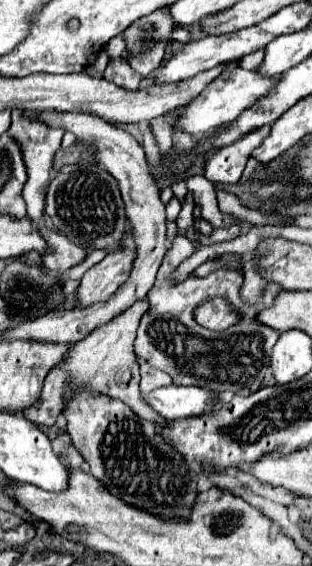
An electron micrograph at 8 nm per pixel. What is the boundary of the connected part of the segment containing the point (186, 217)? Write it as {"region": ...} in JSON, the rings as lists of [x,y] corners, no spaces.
{"region":[[[188,191],[186,201],[184,201],[184,205],[182,205],[182,211],[180,211],[180,217],[178,217],[178,221],[176,221],[176,225],[180,227],[180,231],[182,231],[182,233],[186,233],[188,229],[192,229],[192,227],[194,227],[192,209],[194,209],[194,195]]]}

